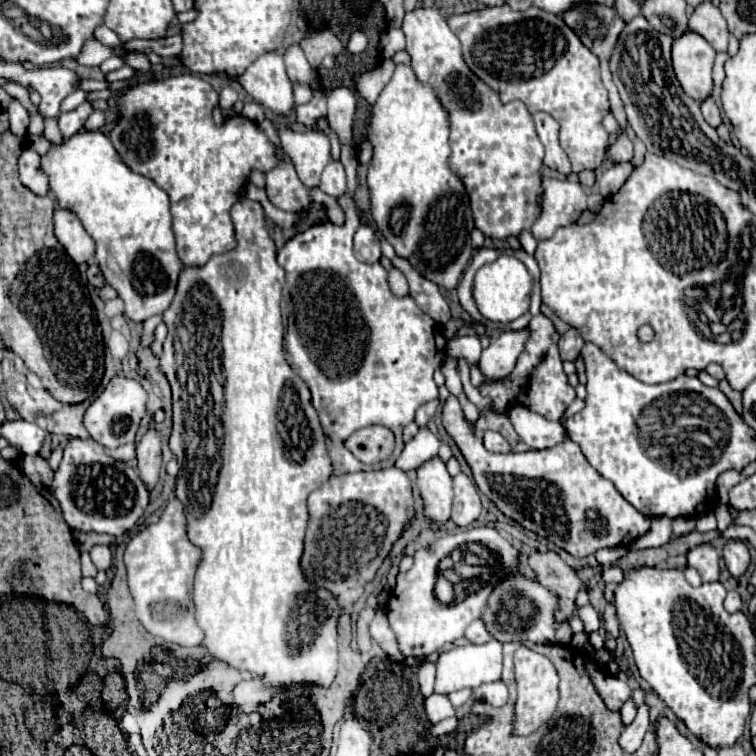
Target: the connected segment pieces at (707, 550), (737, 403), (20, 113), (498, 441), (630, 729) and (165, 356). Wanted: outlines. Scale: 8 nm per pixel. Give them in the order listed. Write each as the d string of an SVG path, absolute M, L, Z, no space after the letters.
M697 544L687 552L687 566L695 568L703 582L715 582L719 578L719 550L713 544Z
M721 380L721 382L719 382L719 390L729 398L729 402L733 404L733 408L741 414L741 394L739 394L737 390L733 390L733 388L727 384L727 380Z
M13 100L9 104L7 112L9 112L9 122L11 122L11 132L15 136L27 134L27 126L29 126L29 114L27 114L27 110L17 100Z
M487 430L485 436L483 436L483 440L485 440L485 448L489 452L497 452L497 454L509 454L509 452L513 452L511 444L499 432L489 432Z
M643 702L639 708L637 708L637 718L625 728L625 732L621 734L619 738L619 744L625 752L635 752L641 742L643 742L643 736L645 732L649 730L649 706Z
M171 336L163 344L163 354L159 357L161 370L165 372L169 384L175 384L175 360L171 360Z

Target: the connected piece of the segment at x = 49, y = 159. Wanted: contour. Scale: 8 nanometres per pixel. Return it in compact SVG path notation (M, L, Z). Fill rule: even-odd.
M85 126L61 144L51 144L47 154L41 156L41 170L49 176L49 192L57 200L57 206L71 210L81 220L87 234L95 240L97 264L105 282L115 288L119 298L125 302L125 314L135 322L143 322L153 314L163 314L175 296L177 276L183 270L175 250L167 192L151 178L131 170L121 160L109 136L101 130L87 130Z

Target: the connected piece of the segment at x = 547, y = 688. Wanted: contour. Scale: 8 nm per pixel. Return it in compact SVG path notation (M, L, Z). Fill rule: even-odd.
M519 646L519 650L515 652L515 666L517 666L517 700L515 700L513 734L531 734L541 724L545 724L555 712L559 700L559 676L547 656L527 646Z

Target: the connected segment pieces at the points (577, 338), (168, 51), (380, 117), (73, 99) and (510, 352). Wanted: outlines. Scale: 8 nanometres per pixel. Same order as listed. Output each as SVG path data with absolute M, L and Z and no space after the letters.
M575 328L567 330L565 334L561 334L558 341L558 348L559 352L561 352L561 358L563 358L563 360L575 360L575 358L579 356L579 352L581 352L583 344L585 344L585 340L581 338L579 330L575 330Z
M175 34L175 36L159 38L159 40L131 40L127 48L141 50L145 54L155 52L159 56L177 56L183 50L183 34Z
M397 64L389 84L383 88L379 100L373 106L373 160L367 174L371 212L381 234L395 248L395 252L407 258L425 278L445 286L447 290L457 286L463 270L467 268L467 262L471 260L471 230L475 226L467 188L457 172L449 166L449 132L449 114L441 106L437 90L431 84L419 82L409 64Z
M79 90L79 92L73 92L71 96L67 96L67 100L63 100L61 104L61 112L71 112L75 110L81 102L87 100L87 92L85 90Z
M527 330L501 332L497 338L491 340L489 348L481 352L481 360L477 364L479 370L491 380L507 376L515 368L517 356L523 348L523 340L527 340L527 334Z

